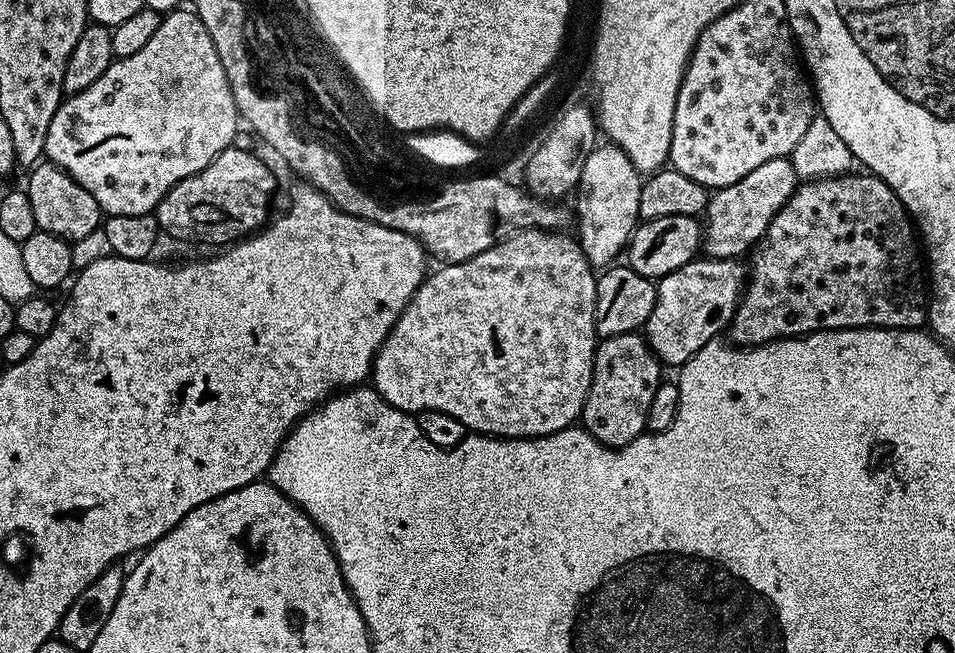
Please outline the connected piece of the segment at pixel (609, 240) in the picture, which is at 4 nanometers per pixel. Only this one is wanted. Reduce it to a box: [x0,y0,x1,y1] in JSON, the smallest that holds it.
[574,142,642,265]

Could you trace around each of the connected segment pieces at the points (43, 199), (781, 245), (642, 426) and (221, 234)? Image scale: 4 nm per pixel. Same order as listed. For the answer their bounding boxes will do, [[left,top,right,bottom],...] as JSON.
[[26,162,102,242],[730,174,930,349],[582,332,662,448],[154,148,276,246]]

